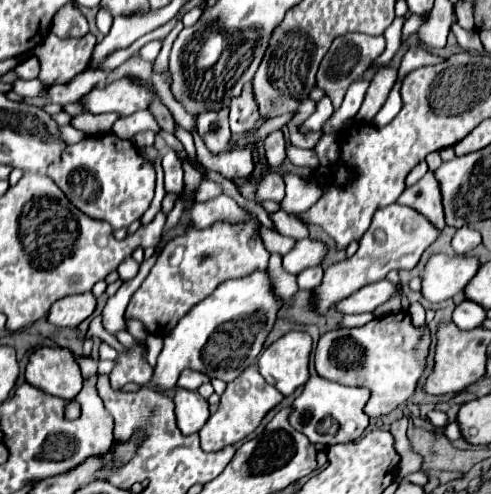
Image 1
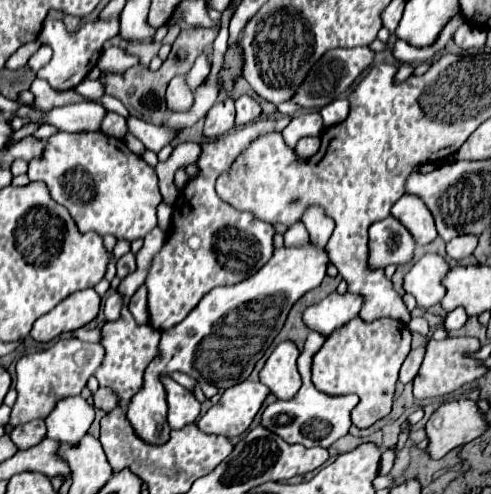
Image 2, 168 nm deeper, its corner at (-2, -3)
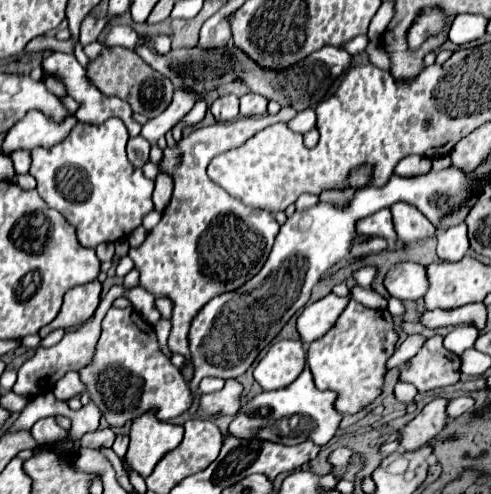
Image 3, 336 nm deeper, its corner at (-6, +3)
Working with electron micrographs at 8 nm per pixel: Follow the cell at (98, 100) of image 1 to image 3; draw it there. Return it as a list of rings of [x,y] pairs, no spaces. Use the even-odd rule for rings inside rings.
[[[27,112],[27,116],[7,132],[1,154],[11,156],[15,150],[33,150],[37,146],[47,148],[53,142],[63,140],[75,124],[77,118],[63,120],[63,124],[47,124],[47,118],[41,112]]]

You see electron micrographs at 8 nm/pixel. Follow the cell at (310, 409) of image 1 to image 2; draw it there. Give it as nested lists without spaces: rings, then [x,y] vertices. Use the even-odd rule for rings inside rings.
[[[311,332],[307,336],[305,348],[299,356],[299,372],[303,378],[303,386],[299,388],[299,392],[295,394],[295,398],[287,400],[287,402],[273,402],[265,408],[263,412],[263,420],[261,424],[267,426],[269,430],[273,430],[275,434],[279,434],[285,442],[291,444],[303,444],[307,448],[311,446],[321,446],[321,448],[329,448],[333,442],[337,442],[339,438],[349,434],[349,428],[353,426],[351,422],[351,412],[353,408],[359,404],[359,398],[355,394],[341,394],[341,396],[329,396],[319,392],[313,382],[311,382],[311,354],[315,354],[315,350],[325,342],[325,336],[321,332]]]

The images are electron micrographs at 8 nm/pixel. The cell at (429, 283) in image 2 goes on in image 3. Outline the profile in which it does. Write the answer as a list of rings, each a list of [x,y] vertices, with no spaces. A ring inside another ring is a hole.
[[[397,262],[385,276],[383,286],[393,298],[419,300],[427,292],[427,276],[421,264]]]

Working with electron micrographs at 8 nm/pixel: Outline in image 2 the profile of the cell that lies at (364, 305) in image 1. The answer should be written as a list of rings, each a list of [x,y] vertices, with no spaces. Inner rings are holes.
[[[337,290],[331,292],[327,298],[323,298],[319,304],[309,306],[303,314],[303,322],[325,336],[335,332],[337,328],[345,326],[353,318],[359,316],[363,308],[363,296],[359,294],[339,294]]]

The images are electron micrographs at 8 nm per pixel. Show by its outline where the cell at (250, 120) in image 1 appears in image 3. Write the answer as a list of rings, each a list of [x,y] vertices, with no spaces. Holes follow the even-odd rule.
[[[245,94],[241,100],[241,116],[261,116],[267,114],[267,100],[259,94]]]

